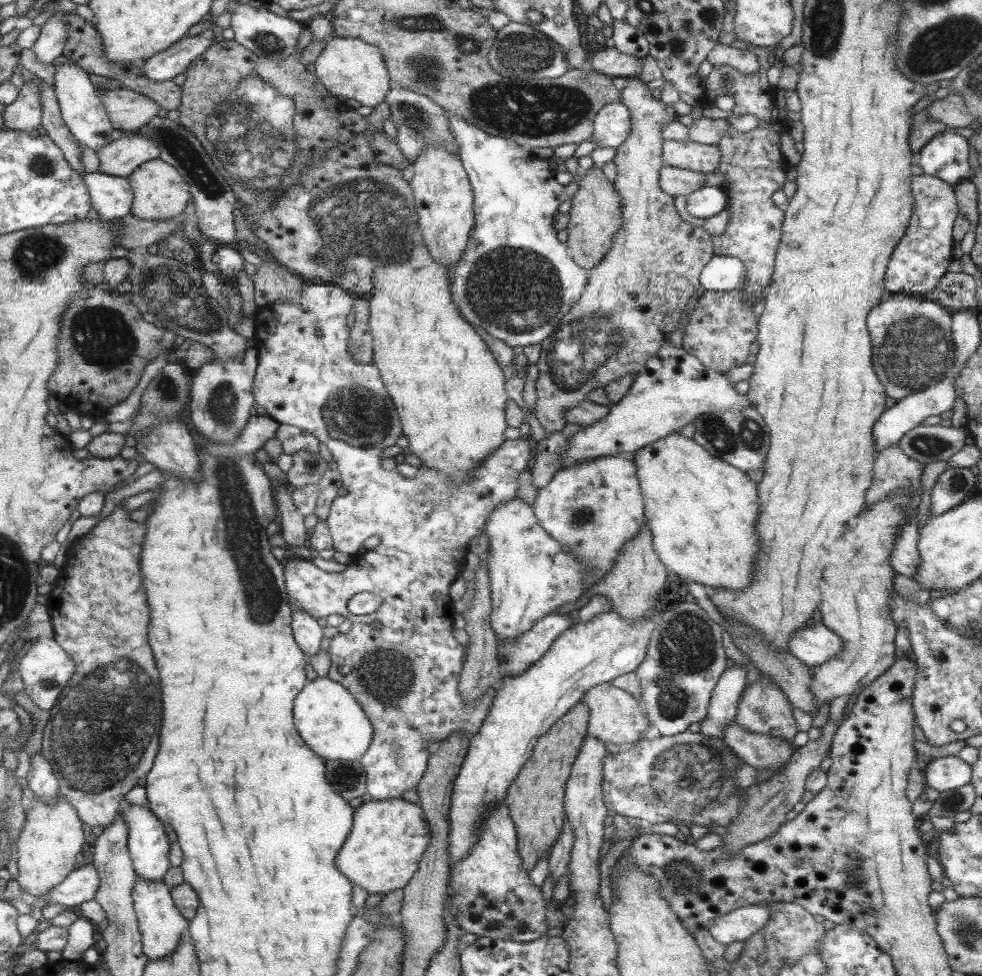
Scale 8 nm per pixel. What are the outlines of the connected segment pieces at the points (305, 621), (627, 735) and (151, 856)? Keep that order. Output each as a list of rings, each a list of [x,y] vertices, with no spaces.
[[[293,610],[291,629],[296,643],[304,651],[306,658],[320,651],[322,628],[315,618],[304,610]]]
[[[600,683],[597,687],[591,688],[581,696],[579,702],[589,706],[589,736],[603,744],[626,747],[652,734],[651,726],[648,725],[643,709],[637,700],[623,690],[614,688],[610,683]]]
[[[123,803],[125,824],[129,824],[129,852],[136,876],[141,880],[162,882],[168,871],[170,841],[152,810]]]

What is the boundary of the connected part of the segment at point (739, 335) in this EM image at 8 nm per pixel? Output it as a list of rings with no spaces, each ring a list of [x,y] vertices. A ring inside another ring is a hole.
[[[705,290],[697,299],[697,306],[688,314],[681,348],[698,357],[705,367],[725,375],[732,368],[745,364],[749,346],[759,332],[757,323],[751,312],[751,299],[745,293]]]

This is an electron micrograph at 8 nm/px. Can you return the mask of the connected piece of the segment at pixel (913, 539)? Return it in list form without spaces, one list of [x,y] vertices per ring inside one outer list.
[[[915,522],[906,523],[896,535],[896,543],[889,555],[891,568],[907,578],[912,578],[920,565],[918,534],[919,529]]]

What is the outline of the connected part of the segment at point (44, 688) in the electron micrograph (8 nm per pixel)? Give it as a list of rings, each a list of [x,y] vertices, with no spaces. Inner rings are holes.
[[[39,637],[33,640],[27,653],[19,661],[19,671],[24,692],[44,711],[51,711],[61,693],[76,675],[76,660],[55,640],[55,637]]]

